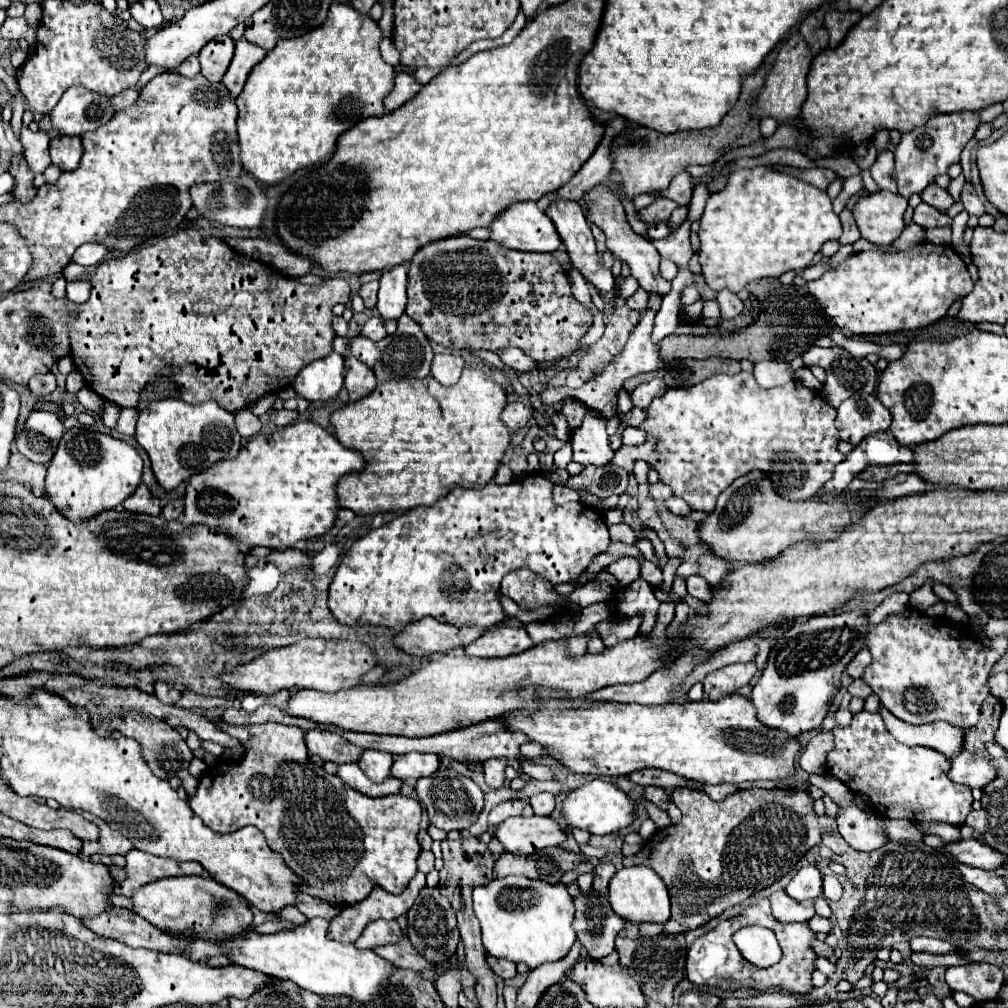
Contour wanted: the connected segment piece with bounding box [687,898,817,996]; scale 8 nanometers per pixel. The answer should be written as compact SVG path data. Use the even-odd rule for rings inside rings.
M768 898L757 900L754 904L741 910L740 914L719 922L711 932L699 936L693 946L687 950L687 978L695 986L711 986L721 990L767 990L767 988L783 988L791 994L809 994L813 990L811 974L815 972L815 958L817 952L811 948L811 942L815 940L815 932L809 928L809 922L799 924L784 924L775 922L771 914L771 906ZM758 925L769 928L775 932L777 942L783 950L783 958L769 968L757 968L755 964L747 962L741 952L737 950L733 942L733 934L742 927Z

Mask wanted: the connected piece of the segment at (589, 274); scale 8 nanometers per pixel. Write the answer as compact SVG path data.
M555 200L547 210L545 214L553 220L557 232L559 232L559 238L563 240L563 246L569 254L569 260L573 264L575 270L579 270L583 274L585 280L589 280L597 290L601 292L609 292L613 290L615 286L615 278L611 274L609 268L605 268L599 260L599 252L597 252L597 246L595 246L595 238L589 230L589 224L587 224L587 218L583 214L583 208L577 204L577 202L571 202L571 200Z

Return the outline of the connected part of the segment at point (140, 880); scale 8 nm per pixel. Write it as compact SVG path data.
M133 848L125 856L125 874L127 878L121 882L115 882L113 890L115 894L129 896L133 894L139 886L153 882L157 878L167 878L167 876L191 876L191 874L203 874L203 866L199 862L177 862L173 858L161 858L149 852L141 852Z

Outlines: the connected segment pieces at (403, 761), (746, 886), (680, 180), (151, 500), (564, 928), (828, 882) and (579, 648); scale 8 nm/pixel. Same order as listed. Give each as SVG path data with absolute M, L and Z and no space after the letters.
M409 752L403 756L397 756L391 768L391 776L399 778L403 782L415 782L419 778L431 776L439 766L437 754L421 754L421 752Z
M675 788L671 800L683 814L681 822L657 830L639 854L623 858L625 866L649 866L667 884L671 896L671 918L665 924L665 934L695 930L707 920L719 916L723 910L741 904L755 890L763 890L783 878L815 844L821 842L817 814L813 810L813 798L809 792L803 790L749 788L739 790L723 802L713 802L705 792L697 792L691 788Z
M681 172L673 178L669 188L663 192L663 196L671 198L681 206L687 206L691 200L691 192L693 192L693 176L689 172Z
M139 484L137 490L123 502L123 508L129 512L139 512L139 514L151 514L159 516L161 514L161 502L155 498L145 484Z
M505 876L489 882L487 886L479 886L473 890L473 910L481 924L483 946L491 956L507 958L515 964L525 962L531 970L545 962L557 962L567 956L571 946L577 940L577 932L573 930L573 898L567 894L565 884L547 884L539 880L529 880L523 876Z
M823 876L823 896L829 902L835 902L835 900L841 898L841 894L843 894L841 882L835 876Z
M587 634L567 638L567 652L569 652L569 656L571 656L571 658L583 656L585 650L587 650L587 642L589 642L589 636L587 636Z

